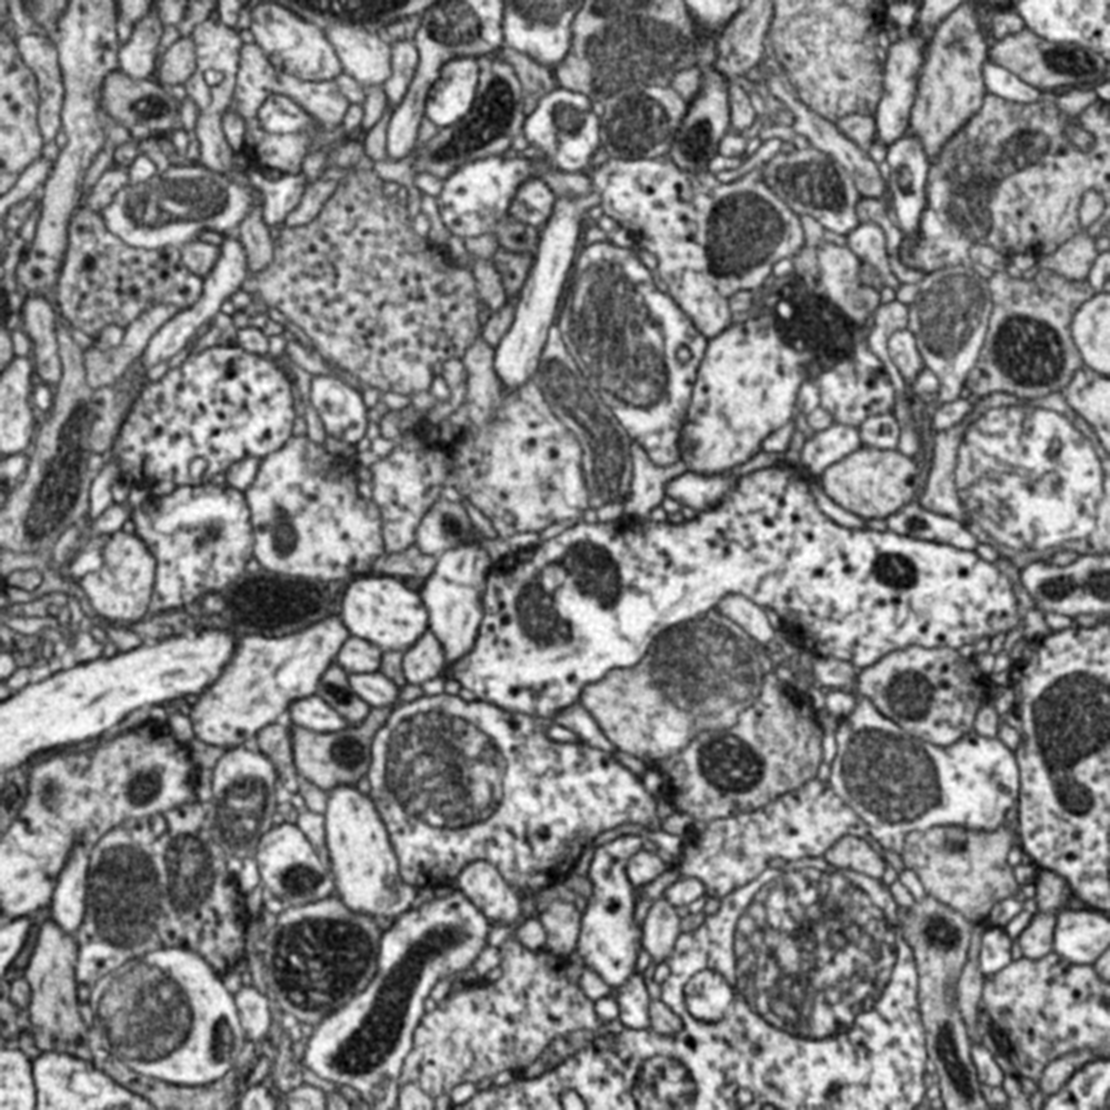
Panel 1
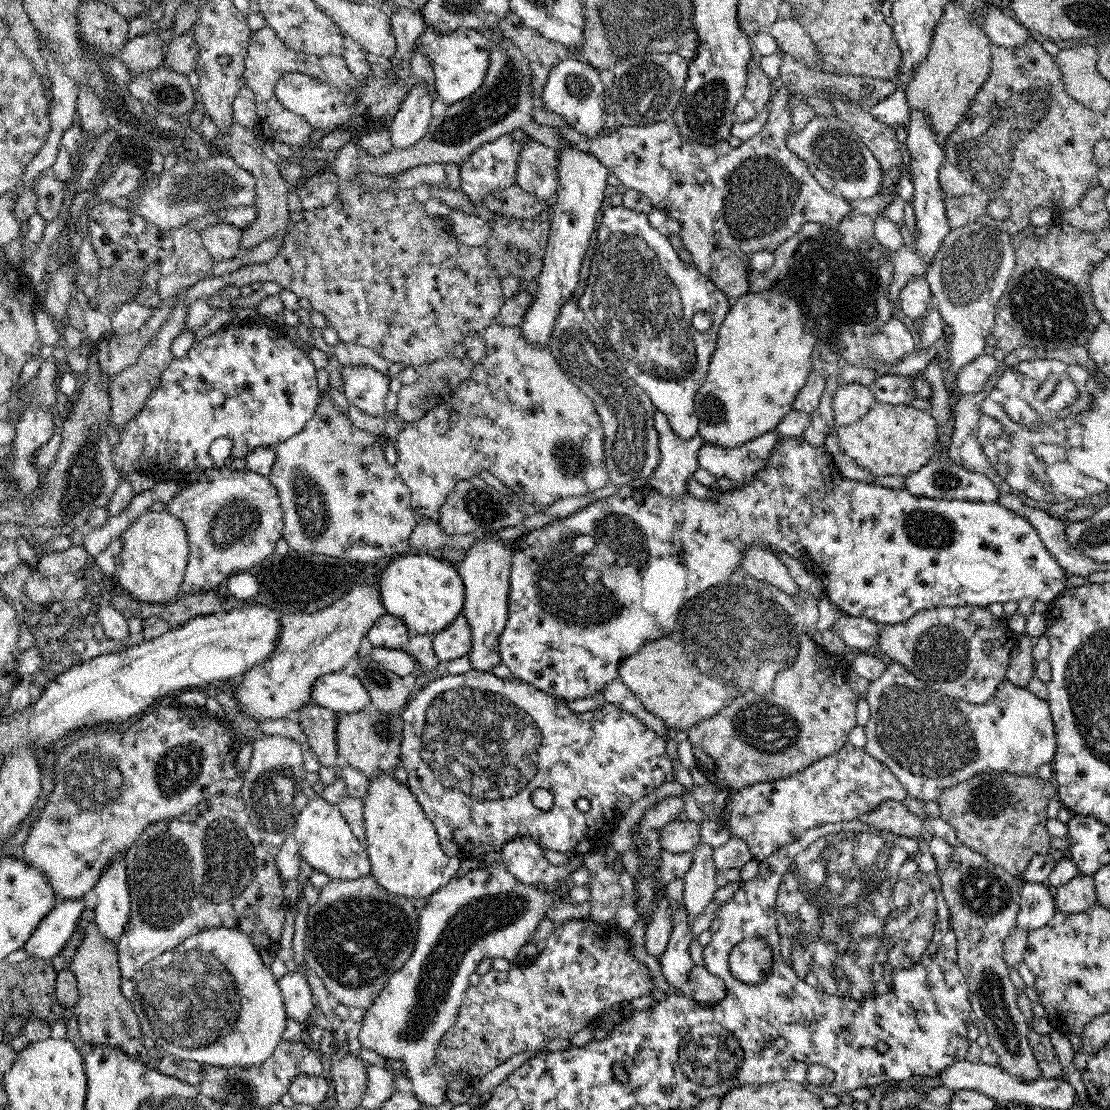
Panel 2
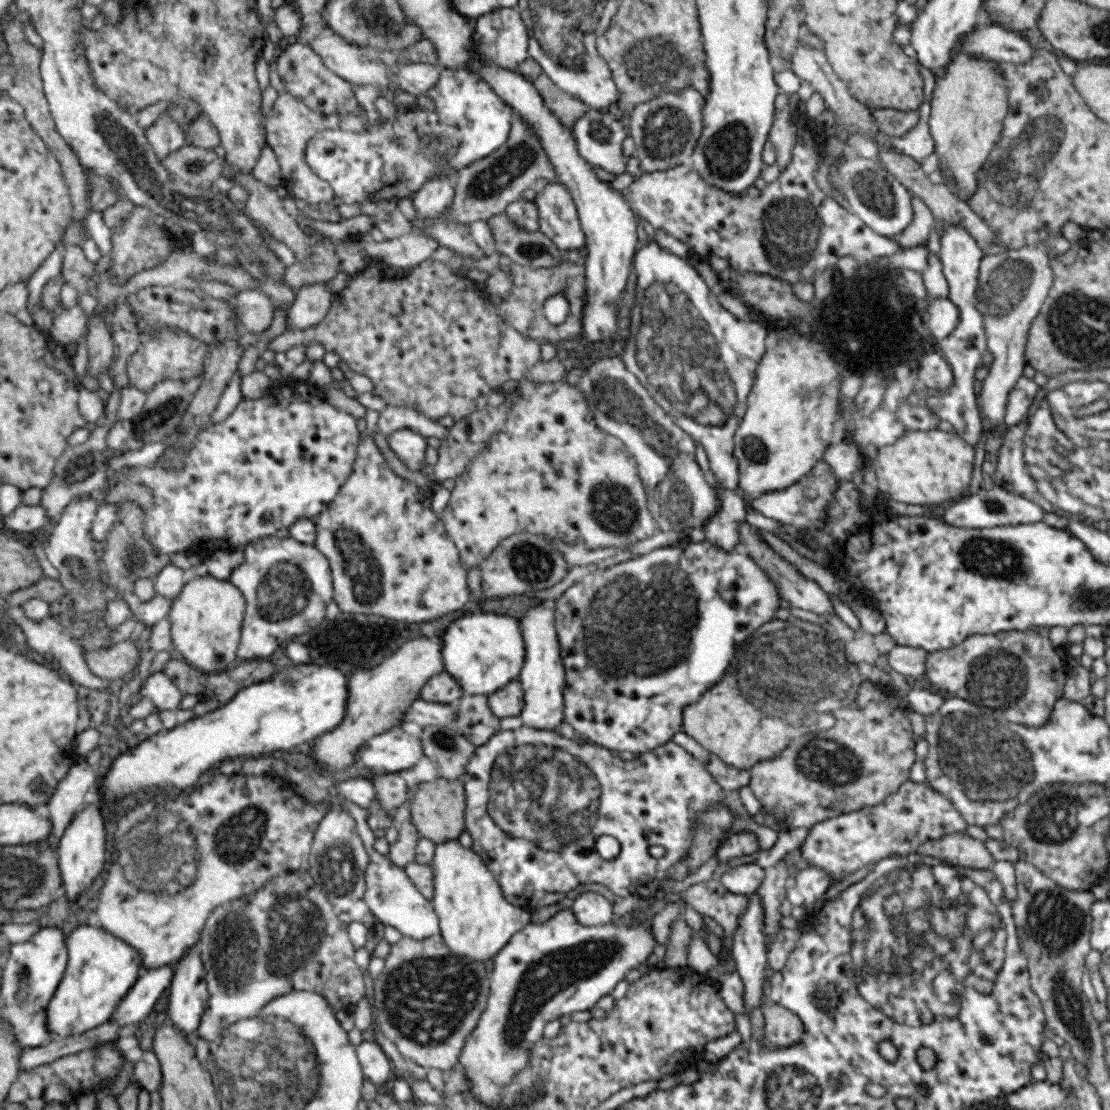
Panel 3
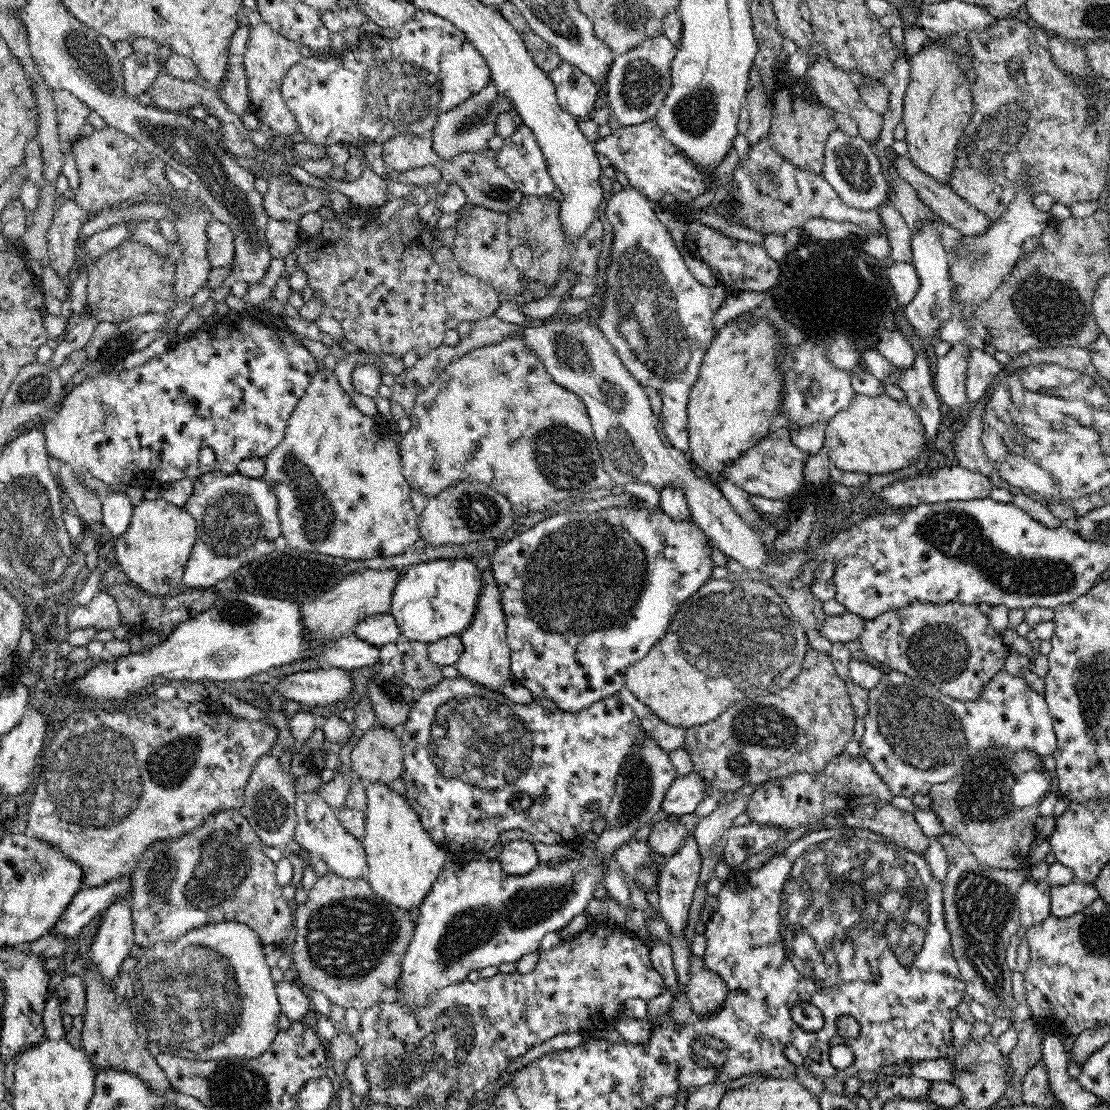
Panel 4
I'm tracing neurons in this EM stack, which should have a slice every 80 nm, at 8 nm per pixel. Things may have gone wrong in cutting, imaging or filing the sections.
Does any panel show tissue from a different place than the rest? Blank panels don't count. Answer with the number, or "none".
none

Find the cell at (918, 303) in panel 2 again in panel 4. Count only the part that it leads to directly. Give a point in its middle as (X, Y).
(905, 279)

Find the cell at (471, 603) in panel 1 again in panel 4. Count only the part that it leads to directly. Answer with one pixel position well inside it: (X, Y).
(487, 660)

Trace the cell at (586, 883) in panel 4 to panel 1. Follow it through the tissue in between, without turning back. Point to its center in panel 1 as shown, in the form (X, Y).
(364, 1045)

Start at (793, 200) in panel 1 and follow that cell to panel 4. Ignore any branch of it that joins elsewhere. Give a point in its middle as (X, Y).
(851, 167)

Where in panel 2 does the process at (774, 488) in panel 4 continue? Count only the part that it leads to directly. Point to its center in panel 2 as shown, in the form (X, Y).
(742, 464)

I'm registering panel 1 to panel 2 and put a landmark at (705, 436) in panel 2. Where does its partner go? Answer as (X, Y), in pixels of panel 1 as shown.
(680, 469)

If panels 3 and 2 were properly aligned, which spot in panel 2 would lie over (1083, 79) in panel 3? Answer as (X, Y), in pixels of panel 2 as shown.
(1061, 59)

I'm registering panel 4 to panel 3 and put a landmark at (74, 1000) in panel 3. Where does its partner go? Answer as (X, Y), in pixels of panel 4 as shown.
(0, 919)

